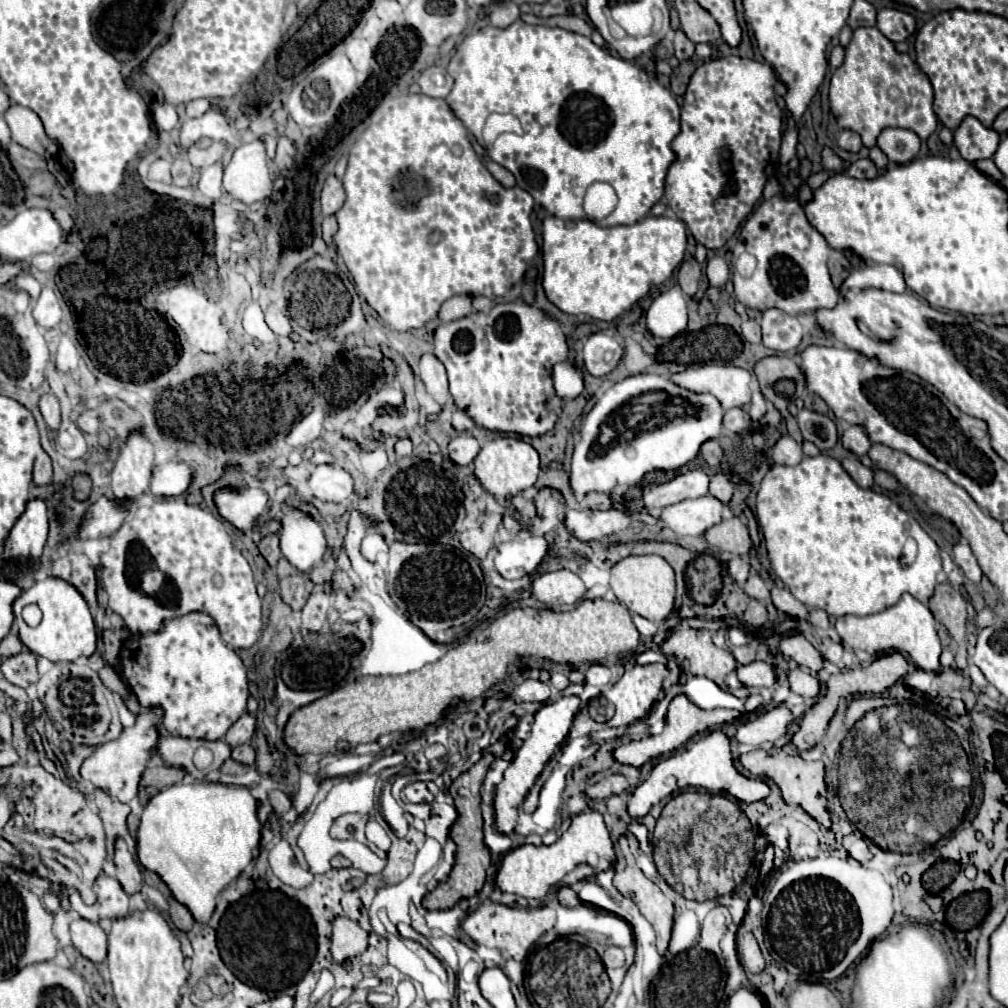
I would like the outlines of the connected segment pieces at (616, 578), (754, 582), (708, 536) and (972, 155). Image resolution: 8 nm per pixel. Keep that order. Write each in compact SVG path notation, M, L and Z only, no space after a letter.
M634 555L618 561L612 567L610 587L620 603L624 603L630 611L642 615L648 621L660 623L664 621L674 609L674 595L676 595L676 577L670 563L658 555Z
M760 575L748 577L746 583L744 583L744 591L746 591L748 597L758 599L758 601L762 601L762 603L770 599L770 589L768 589L768 585L764 583L764 579L762 579Z
M738 517L724 519L722 523L710 527L704 533L704 539L708 545L720 549L720 551L730 551L736 555L744 555L750 551L752 541L748 535L746 525Z
M966 117L954 133L954 145L958 147L960 155L970 163L978 159L990 159L996 153L998 143L1000 135L996 135L996 131L992 129L986 129L974 117Z

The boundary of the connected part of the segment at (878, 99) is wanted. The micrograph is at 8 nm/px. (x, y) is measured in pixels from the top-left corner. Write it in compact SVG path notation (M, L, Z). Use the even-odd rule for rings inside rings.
M860 27L854 31L852 41L846 47L844 63L830 79L828 99L836 123L844 129L860 133L862 143L866 147L874 147L876 137L886 127L904 127L920 135L920 139L928 139L938 125L932 109L932 95L934 91L930 81L918 69L916 61L910 59L910 55L898 53L894 43L886 39L876 27ZM892 85L902 91L902 97L896 101L886 95Z

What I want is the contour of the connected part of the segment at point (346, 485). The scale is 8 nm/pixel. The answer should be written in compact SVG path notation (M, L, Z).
M318 465L312 469L312 477L308 481L314 497L322 501L342 503L354 495L354 481L350 473L336 465Z

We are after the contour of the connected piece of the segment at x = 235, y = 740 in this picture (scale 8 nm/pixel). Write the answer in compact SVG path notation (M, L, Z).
M242 715L230 729L228 729L228 735L224 737L224 741L230 745L230 747L238 747L238 745L244 745L244 743L250 743L252 735L254 735L254 727L256 727L256 719L252 715Z

